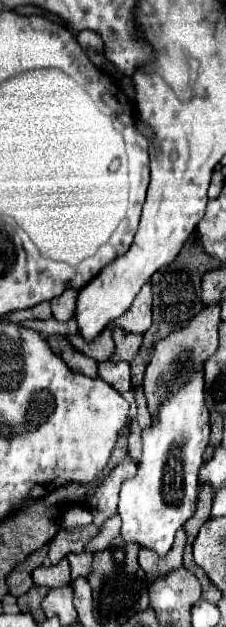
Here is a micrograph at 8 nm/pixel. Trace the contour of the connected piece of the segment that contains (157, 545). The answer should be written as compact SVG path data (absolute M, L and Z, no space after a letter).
M197 373L183 389L167 395L157 419L143 431L143 457L137 475L121 485L119 515L123 519L121 537L125 541L151 549L159 557L169 553L177 529L195 513L199 469L207 439L209 411L203 399L203 373Z

